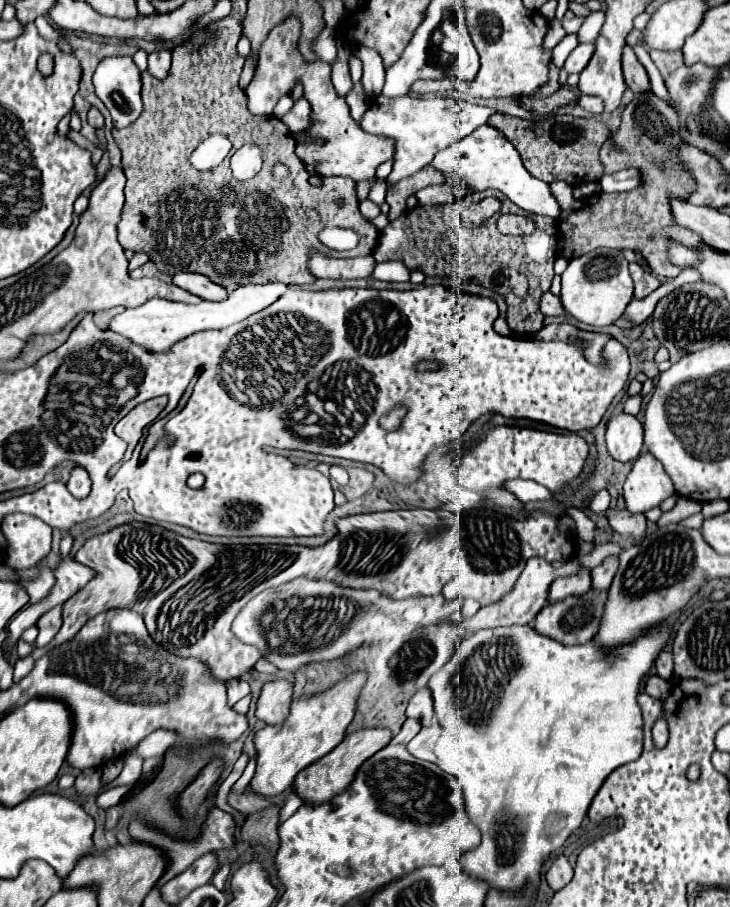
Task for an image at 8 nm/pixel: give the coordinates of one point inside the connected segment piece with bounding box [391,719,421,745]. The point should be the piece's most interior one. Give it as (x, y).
(411, 727)

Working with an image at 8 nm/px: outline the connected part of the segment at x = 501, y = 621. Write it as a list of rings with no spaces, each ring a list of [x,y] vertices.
[[[533,557],[527,561],[521,577],[517,579],[517,585],[515,589],[509,591],[509,595],[493,605],[487,605],[487,607],[481,607],[479,613],[475,617],[471,617],[465,625],[469,631],[479,631],[479,629],[493,629],[493,627],[507,627],[507,625],[529,625],[533,623],[535,615],[547,605],[547,593],[549,593],[549,585],[561,577],[561,575],[573,575],[577,573],[581,567],[577,563],[577,559],[569,559],[565,561],[559,569],[553,569],[543,557]]]

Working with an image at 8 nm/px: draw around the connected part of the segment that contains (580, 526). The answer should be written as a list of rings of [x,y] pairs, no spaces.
[[[565,509],[573,521],[575,521],[575,527],[577,527],[577,539],[579,541],[585,541],[585,543],[595,543],[595,523],[581,511],[581,509]]]

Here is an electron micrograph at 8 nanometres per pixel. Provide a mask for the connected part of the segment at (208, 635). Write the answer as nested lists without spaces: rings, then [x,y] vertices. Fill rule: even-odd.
[[[217,617],[217,621],[213,621],[213,625],[209,625],[209,629],[205,629],[205,637],[201,637],[201,641],[195,641],[193,645],[183,645],[181,649],[173,649],[173,653],[181,655],[181,657],[201,659],[213,671],[213,675],[223,681],[241,677],[245,671],[249,671],[257,663],[257,659],[261,659],[261,653],[255,647],[241,643],[231,633],[231,623],[233,623],[233,617]]]

